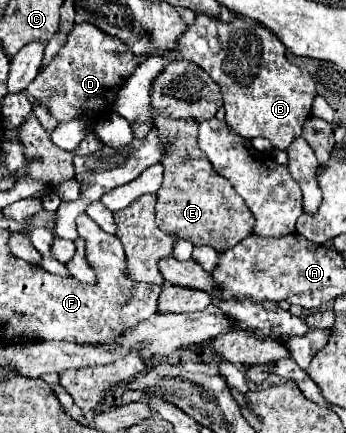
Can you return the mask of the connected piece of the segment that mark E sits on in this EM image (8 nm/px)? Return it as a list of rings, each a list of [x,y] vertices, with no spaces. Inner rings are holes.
[[[156,118],[156,130],[164,144],[164,182],[158,190],[156,202],[156,224],[168,234],[176,234],[192,242],[194,246],[212,246],[224,252],[252,234],[252,212],[246,208],[242,198],[232,186],[220,178],[212,164],[196,150],[196,122],[180,122],[172,118]]]

